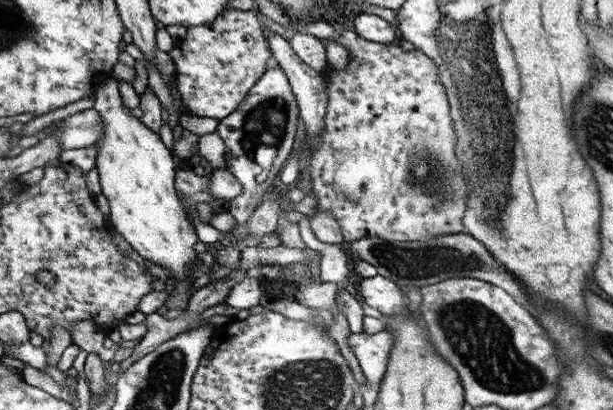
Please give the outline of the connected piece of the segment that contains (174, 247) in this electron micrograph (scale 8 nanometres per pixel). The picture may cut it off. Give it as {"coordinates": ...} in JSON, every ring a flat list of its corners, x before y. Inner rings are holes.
{"coordinates":[[116,78,97,89,93,108,104,118,101,139,97,141,95,167,102,194,109,202,109,222,144,261,166,269,169,272,167,279,175,278,175,289,168,294,164,305,169,309,184,309,190,289,190,267,194,265,196,255,194,245,199,242,185,207,180,207,177,189,174,189,177,173,172,152,166,149,160,136,141,118,130,114,131,109,126,107,121,97]]}

